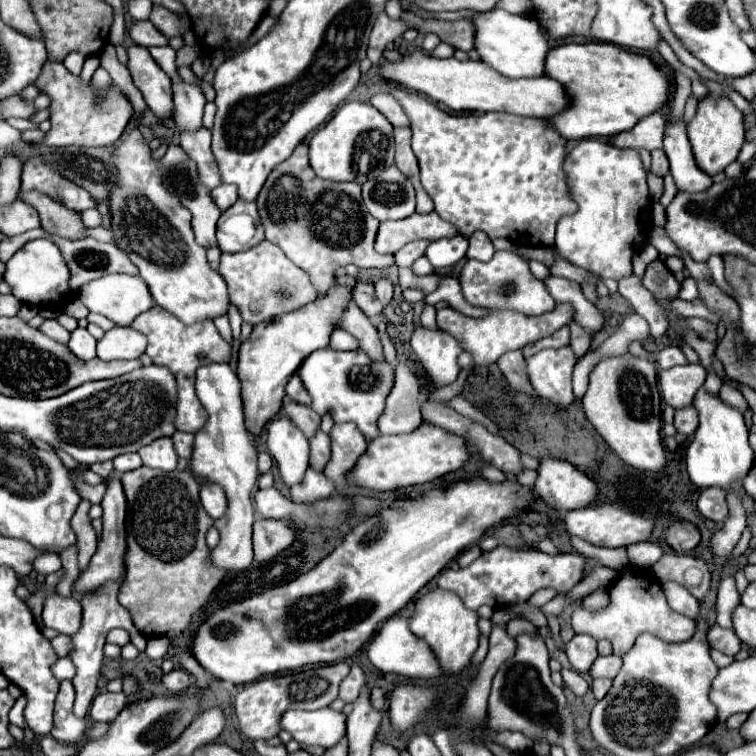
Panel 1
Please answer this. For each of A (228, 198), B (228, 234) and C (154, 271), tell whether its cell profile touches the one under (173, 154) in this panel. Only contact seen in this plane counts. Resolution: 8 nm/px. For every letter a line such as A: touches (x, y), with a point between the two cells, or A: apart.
A: touches (214, 202)
B: touches (215, 229)
C: touches (181, 204)

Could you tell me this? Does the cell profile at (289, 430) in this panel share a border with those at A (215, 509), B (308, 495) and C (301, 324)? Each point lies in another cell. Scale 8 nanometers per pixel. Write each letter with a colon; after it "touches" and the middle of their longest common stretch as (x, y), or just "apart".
A: apart
B: touches (301, 479)
C: touches (272, 418)

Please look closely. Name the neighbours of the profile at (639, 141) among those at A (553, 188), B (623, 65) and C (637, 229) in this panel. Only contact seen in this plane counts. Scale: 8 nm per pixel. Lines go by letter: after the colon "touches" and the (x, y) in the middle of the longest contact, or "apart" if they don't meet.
A: apart
B: touches (634, 124)
C: touches (621, 147)

